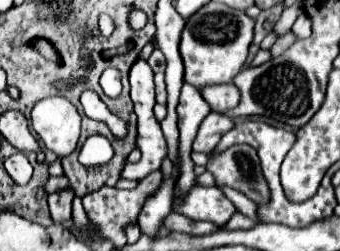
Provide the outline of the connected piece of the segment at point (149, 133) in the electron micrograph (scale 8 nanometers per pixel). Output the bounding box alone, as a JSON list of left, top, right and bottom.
[121,62,167,180]

